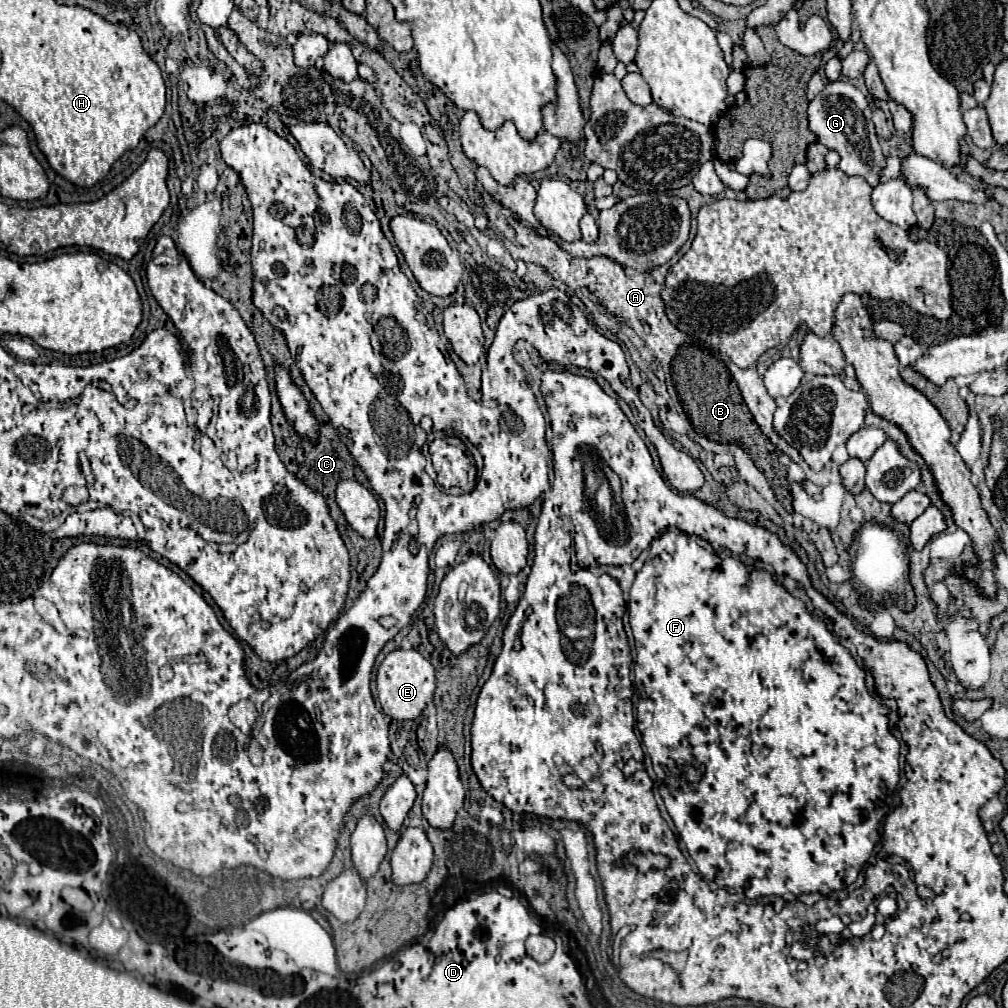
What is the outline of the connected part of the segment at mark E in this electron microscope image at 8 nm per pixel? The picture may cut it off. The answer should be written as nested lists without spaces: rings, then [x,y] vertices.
[[[396,649],[386,655],[376,673],[376,687],[382,711],[390,715],[394,721],[410,721],[416,719],[424,707],[432,701],[434,695],[434,667],[428,659],[424,659],[416,649]]]

